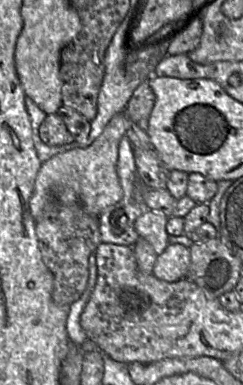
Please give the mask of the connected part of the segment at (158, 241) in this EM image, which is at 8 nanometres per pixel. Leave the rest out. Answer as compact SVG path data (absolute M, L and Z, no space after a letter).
M145 210L135 221L135 230L154 249L157 255L170 244L166 224L169 216L163 212Z

